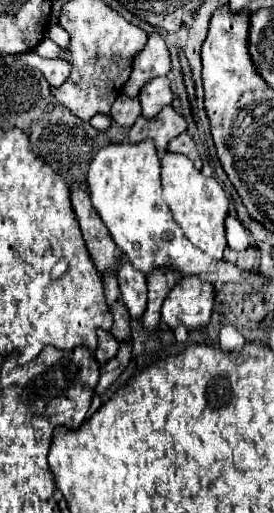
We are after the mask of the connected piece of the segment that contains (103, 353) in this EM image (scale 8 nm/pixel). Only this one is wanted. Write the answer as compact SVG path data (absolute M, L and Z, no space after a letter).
M97 329L97 335L99 335L99 345L95 351L95 359L99 361L99 365L105 365L109 359L113 359L113 355L117 355L119 343L113 339L111 333L107 333L103 329Z

